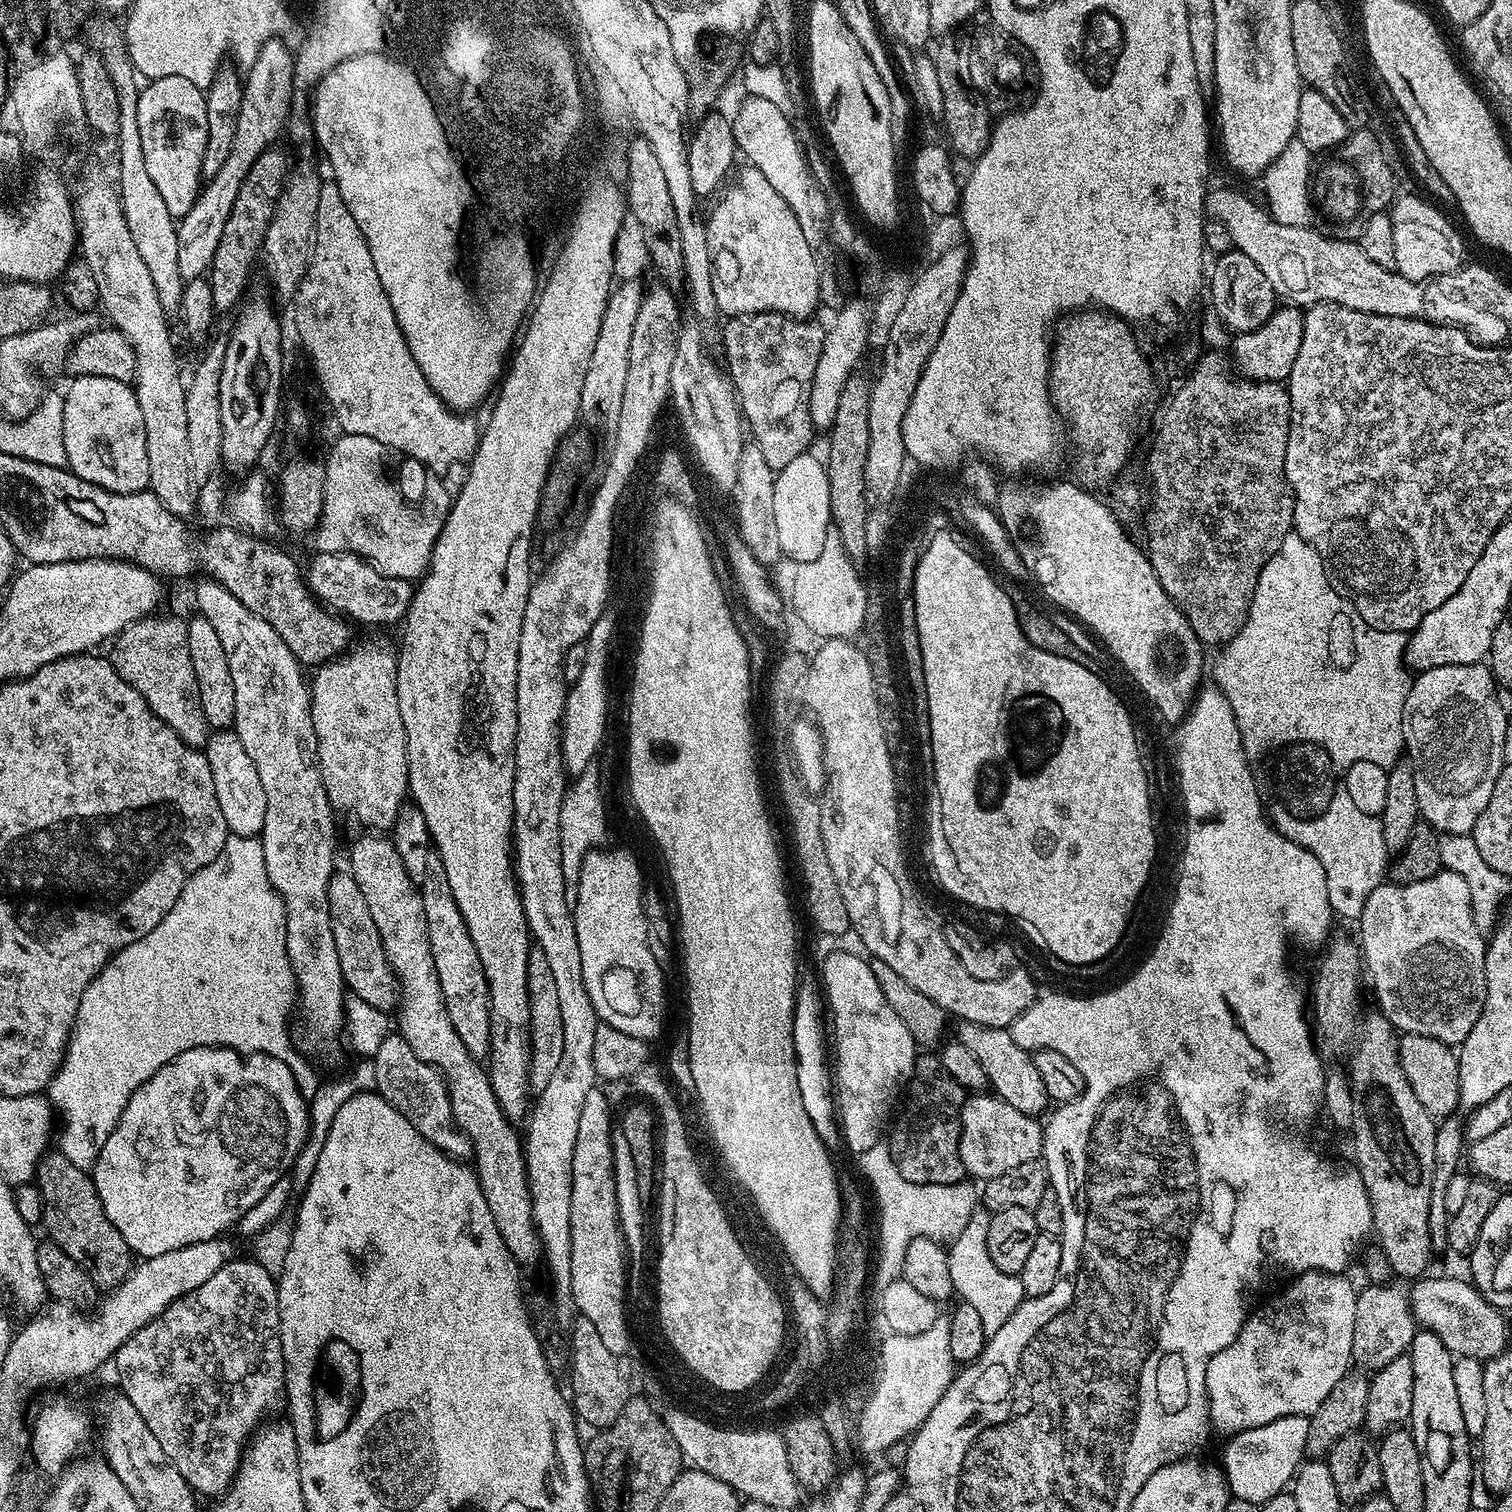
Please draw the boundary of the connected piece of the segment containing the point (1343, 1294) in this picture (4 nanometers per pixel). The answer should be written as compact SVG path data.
M1301 1272L1295 1277L1293 1284L1288 1284L1269 1304L1264 1304L1256 1313L1249 1315L1240 1333L1235 1338L1227 1341L1228 1345L1224 1349L1213 1351L1208 1357L1204 1366L1204 1377L1206 1378L1206 1390L1208 1391L1208 1414L1213 1425L1216 1424L1227 1434L1244 1432L1248 1428L1257 1428L1263 1424L1277 1420L1282 1416L1307 1416L1311 1417L1313 1412L1317 1412L1326 1402L1330 1390L1338 1386L1338 1382L1349 1375L1348 1364L1353 1363L1352 1347L1354 1346L1354 1310L1356 1309L1357 1285L1352 1285L1347 1280L1347 1275L1334 1272Z

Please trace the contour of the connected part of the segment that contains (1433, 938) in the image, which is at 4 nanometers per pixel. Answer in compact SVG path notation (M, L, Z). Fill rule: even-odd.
M1441 870L1426 877L1425 880L1414 880L1411 882L1397 883L1397 888L1392 884L1384 884L1381 888L1376 888L1364 900L1364 909L1360 912L1360 936L1358 935L1358 944L1362 949L1362 960L1366 965L1366 972L1372 975L1372 984L1376 987L1376 996L1380 999L1378 1005L1379 1011L1389 1020L1397 1033L1410 1036L1425 1036L1434 1038L1438 1042L1449 1046L1459 1046L1463 1044L1465 1038L1474 1030L1474 1022L1484 1009L1483 999L1477 998L1478 985L1482 980L1484 970L1484 949L1486 947L1485 937L1480 937L1482 932L1481 925L1477 924L1472 913L1472 903L1470 902L1470 886L1466 886L1464 877L1458 872Z

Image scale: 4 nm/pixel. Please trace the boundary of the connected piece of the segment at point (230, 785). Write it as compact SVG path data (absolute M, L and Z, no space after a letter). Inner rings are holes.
M216 730L209 735L206 755L212 767L214 788L222 806L226 826L233 836L259 837L266 822L266 795L254 763L232 730Z

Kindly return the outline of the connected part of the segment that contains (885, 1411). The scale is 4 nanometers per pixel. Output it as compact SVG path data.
M940 1314L932 1328L923 1331L922 1334L914 1334L913 1336L906 1336L904 1334L888 1334L884 1341L880 1344L880 1369L876 1372L876 1385L872 1388L872 1393L868 1396L868 1401L864 1404L864 1409L859 1409L858 1419L855 1421L855 1435L860 1438L860 1448L864 1452L884 1452L887 1448L892 1448L896 1443L907 1441L909 1437L920 1429L922 1422L926 1422L926 1418L930 1414L930 1410L934 1410L934 1406L938 1406L938 1402L942 1398L942 1394L952 1384L954 1375L954 1361L950 1354L950 1322L948 1316Z

